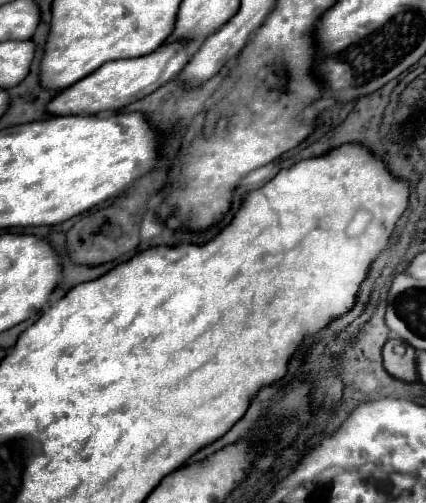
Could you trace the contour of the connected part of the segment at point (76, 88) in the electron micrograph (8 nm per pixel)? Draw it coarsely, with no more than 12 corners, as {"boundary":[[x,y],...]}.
{"boundary":[[193,45],[111,61],[57,93],[51,115],[121,109],[171,81]]}

